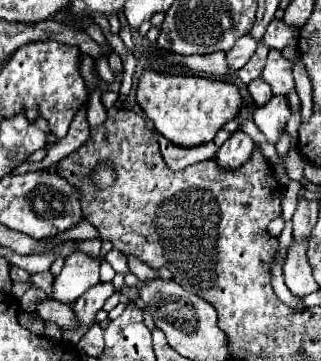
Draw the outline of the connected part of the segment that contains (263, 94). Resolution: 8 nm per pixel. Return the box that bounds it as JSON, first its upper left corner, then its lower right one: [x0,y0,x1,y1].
[248,79,272,105]

